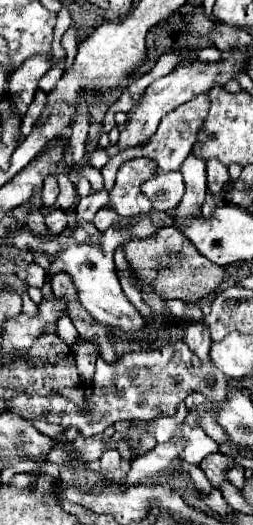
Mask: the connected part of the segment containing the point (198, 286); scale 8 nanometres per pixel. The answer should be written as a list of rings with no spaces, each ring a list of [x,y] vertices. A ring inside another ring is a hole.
[[[163,227],[149,239],[133,239],[125,243],[125,257],[131,263],[135,275],[149,283],[163,299],[197,303],[199,299],[209,297],[225,277],[225,267],[217,267],[215,263],[205,259],[175,227]]]

